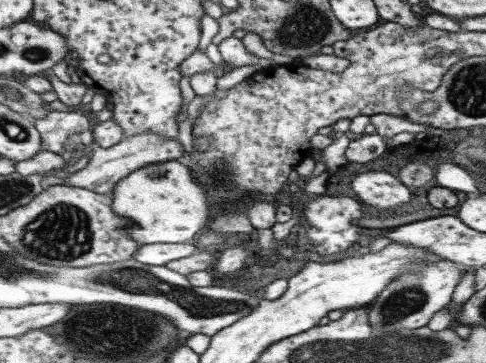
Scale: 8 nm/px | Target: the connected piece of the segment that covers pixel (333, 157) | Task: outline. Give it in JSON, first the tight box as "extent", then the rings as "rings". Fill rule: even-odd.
{"extent":[319,118,351,174],"rings":[[[342,118],[336,122],[332,126],[334,135],[331,144],[324,148],[323,152],[320,152],[319,158],[329,174],[339,172],[348,162],[345,153],[351,141],[346,138],[344,133],[349,130],[350,124],[350,118]]]}

